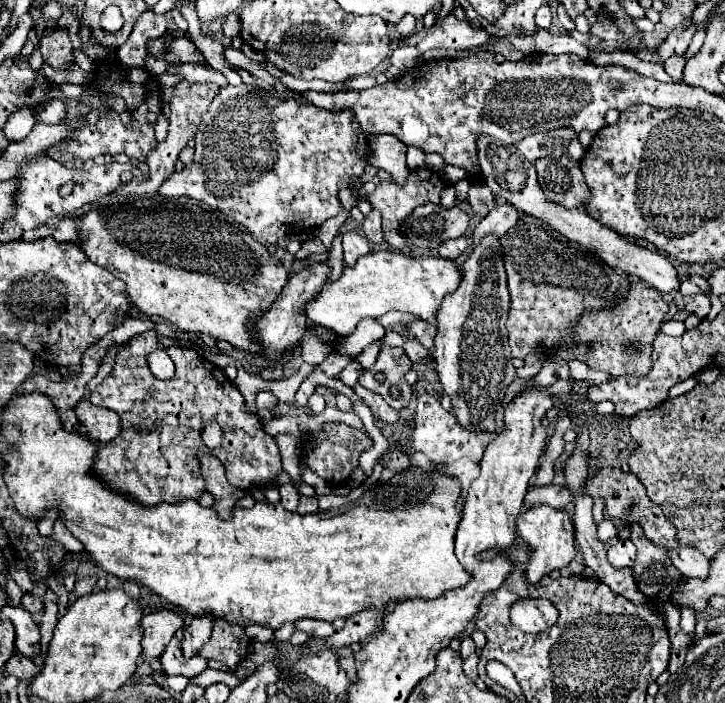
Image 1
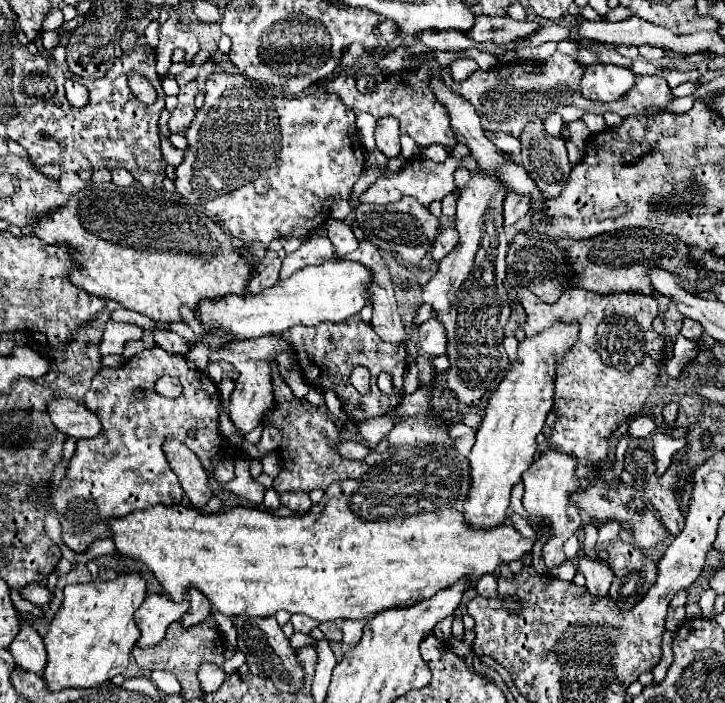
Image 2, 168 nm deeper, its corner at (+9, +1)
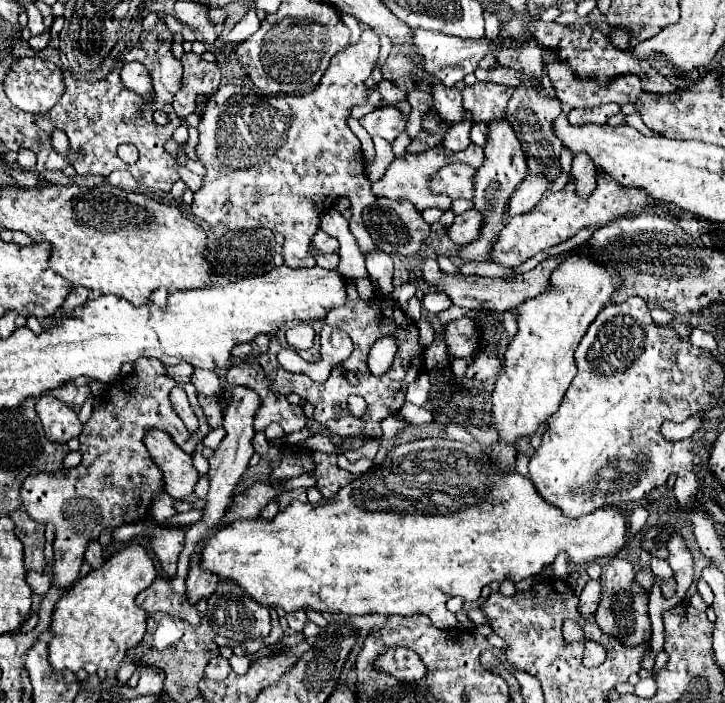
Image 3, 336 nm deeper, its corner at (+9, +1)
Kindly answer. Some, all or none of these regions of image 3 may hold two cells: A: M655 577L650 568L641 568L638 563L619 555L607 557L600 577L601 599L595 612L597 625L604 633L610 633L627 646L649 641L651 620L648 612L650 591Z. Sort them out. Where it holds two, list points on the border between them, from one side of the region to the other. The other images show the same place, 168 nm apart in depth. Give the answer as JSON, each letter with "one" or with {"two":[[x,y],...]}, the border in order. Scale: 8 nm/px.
{"A":{"two":[[642,568],[635,574],[635,581],[649,593]]}}

